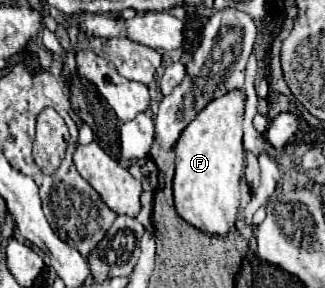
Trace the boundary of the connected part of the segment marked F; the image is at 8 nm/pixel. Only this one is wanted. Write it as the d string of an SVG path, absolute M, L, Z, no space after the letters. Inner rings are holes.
M230 90L214 98L196 114L184 128L176 142L176 176L174 202L176 212L202 232L226 236L236 222L240 206L240 178L244 176L244 148L242 148L242 120L244 120L244 92Z

